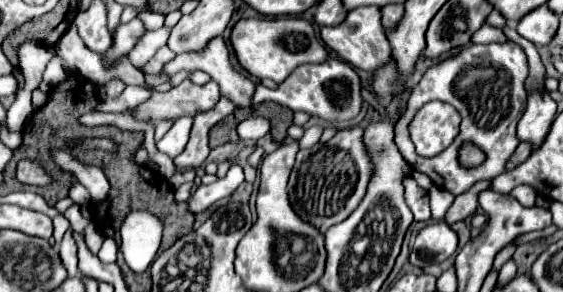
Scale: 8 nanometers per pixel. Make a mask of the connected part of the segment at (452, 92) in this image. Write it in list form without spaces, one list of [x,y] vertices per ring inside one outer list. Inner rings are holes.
[[[513,41],[489,43],[489,45],[467,45],[457,55],[445,59],[435,67],[429,67],[423,79],[413,87],[407,103],[407,111],[395,125],[395,143],[401,155],[405,157],[405,161],[413,169],[429,175],[433,185],[451,191],[453,195],[461,195],[469,191],[469,187],[473,187],[473,183],[481,179],[493,179],[501,175],[511,155],[515,153],[517,145],[521,143],[521,139],[517,139],[517,119],[521,119],[521,111],[525,109],[527,103],[527,91],[525,91],[527,75],[529,75],[527,55]],[[431,101],[451,103],[461,113],[463,117],[461,133],[453,141],[453,145],[447,147],[441,155],[421,157],[415,153],[413,141],[409,139],[407,125],[411,123],[419,107]],[[465,143],[471,143],[485,153],[485,161],[481,165],[467,169],[459,163],[459,149]]]

